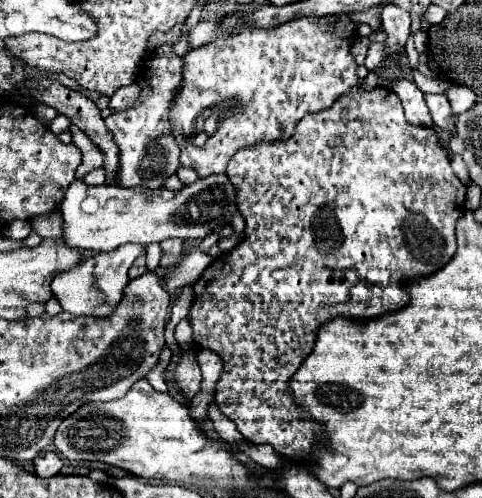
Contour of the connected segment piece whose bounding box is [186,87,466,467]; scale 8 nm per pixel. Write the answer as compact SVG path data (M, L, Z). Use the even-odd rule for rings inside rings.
M354 87L344 99L338 99L328 111L320 111L316 115L306 115L298 127L294 137L280 143L262 143L260 147L248 147L244 151L238 151L226 169L228 179L232 181L236 189L236 205L246 221L246 237L238 247L234 247L228 253L222 253L212 261L208 271L194 283L194 303L188 313L188 321L192 325L192 339L198 349L210 349L220 355L224 363L224 371L216 385L216 405L218 409L236 423L238 431L244 435L250 443L268 443L274 447L274 451L298 465L312 465L314 455L310 453L312 447L326 441L324 427L316 423L292 397L292 391L288 389L288 381L300 369L304 359L312 353L314 341L318 331L332 321L334 317L348 317L354 321L368 321L382 317L390 311L398 311L404 307L404 303L410 303L408 291L404 291L404 283L416 277L430 277L434 271L440 271L456 253L456 235L454 227L460 215L464 213L464 201L466 201L466 187L456 177L450 165L448 151L440 145L438 135L430 127L420 127L408 123L404 117L402 103L396 93L390 89L372 89L372 91L360 91Z

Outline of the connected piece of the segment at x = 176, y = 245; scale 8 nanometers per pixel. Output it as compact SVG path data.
M164 239L160 243L160 247L162 247L160 265L164 269L170 269L172 265L176 265L182 259L182 255L184 255L184 241L182 239Z

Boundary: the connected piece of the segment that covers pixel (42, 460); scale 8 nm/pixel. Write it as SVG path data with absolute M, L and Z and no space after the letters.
M42 451L34 459L34 469L36 469L36 475L38 477L54 477L62 469L62 459L54 451Z

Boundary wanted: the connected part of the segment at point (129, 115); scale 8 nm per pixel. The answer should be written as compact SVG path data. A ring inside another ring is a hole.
M216 13L208 19L200 19L196 27L188 29L186 23L176 25L174 31L168 33L154 33L148 37L148 47L146 55L140 63L140 71L136 77L136 83L142 87L142 93L138 101L128 107L126 111L112 113L106 119L108 129L114 135L116 145L120 147L120 183L124 187L162 187L164 181L174 175L180 167L180 147L172 135L172 125L168 123L170 119L170 107L172 101L176 99L176 91L180 91L182 85L182 75L184 75L184 57L176 55L172 51L172 45L186 35L188 49L198 49L202 45L208 45L216 41L218 37L218 27L222 25L224 15Z

